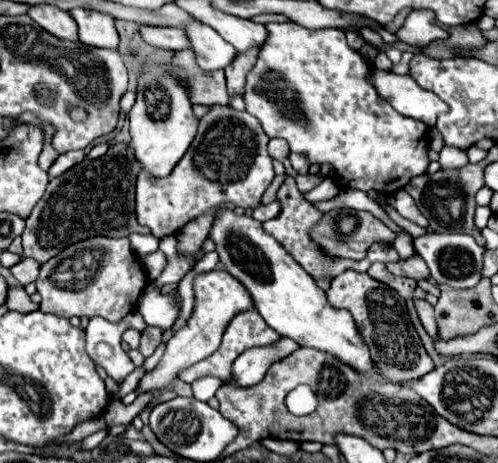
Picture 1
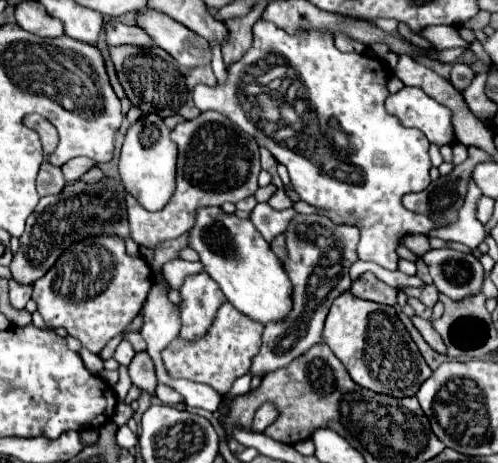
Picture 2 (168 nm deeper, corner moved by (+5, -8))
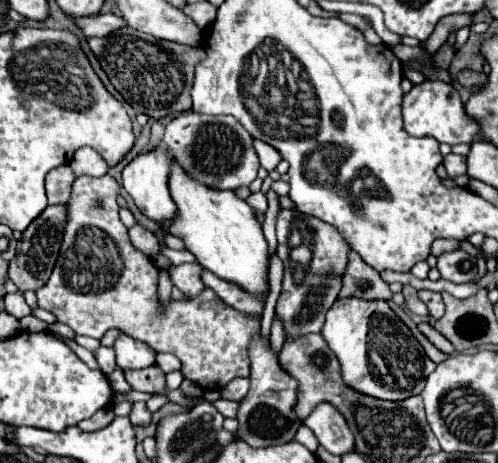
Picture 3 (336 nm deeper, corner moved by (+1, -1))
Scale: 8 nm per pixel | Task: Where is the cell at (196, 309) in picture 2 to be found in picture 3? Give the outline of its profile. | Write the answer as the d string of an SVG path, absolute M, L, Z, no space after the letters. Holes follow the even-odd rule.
M184 263L178 267L170 267L170 279L186 297L196 297L204 289L200 271L202 271L202 267L198 263L194 263L194 265Z

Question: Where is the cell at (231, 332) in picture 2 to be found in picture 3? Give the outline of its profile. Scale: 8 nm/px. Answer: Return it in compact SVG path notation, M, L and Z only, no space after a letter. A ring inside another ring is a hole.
M78 177L72 185L72 197L68 201L68 217L64 239L60 247L60 255L56 267L52 271L50 281L36 291L38 307L56 315L56 319L68 325L76 335L88 335L94 339L102 339L108 329L118 329L138 341L150 345L158 353L172 353L182 361L182 375L192 383L206 389L224 389L236 377L248 377L250 359L248 359L248 343L256 329L260 327L256 321L238 313L236 309L222 303L212 289L204 289L200 295L182 301L170 301L162 305L158 299L158 269L150 263L150 259L138 251L130 239L128 231L118 217L118 197L120 185L110 177Z

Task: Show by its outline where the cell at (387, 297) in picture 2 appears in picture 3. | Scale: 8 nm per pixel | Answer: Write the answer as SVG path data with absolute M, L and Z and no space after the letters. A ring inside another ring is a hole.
M350 249L348 267L342 277L340 297L342 299L356 297L356 299L366 299L366 301L372 301L372 299L388 301L392 297L392 291L388 283L382 281L382 277L374 269L370 269L370 265L366 265L362 257L354 253L354 249Z

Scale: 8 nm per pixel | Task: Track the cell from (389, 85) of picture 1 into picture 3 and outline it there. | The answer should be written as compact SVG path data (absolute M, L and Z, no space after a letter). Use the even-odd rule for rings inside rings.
M426 79L424 83L414 85L412 91L404 95L402 113L404 113L404 127L414 137L434 137L438 143L456 145L456 143L472 143L474 137L478 135L478 123L466 115L458 91L444 81Z

